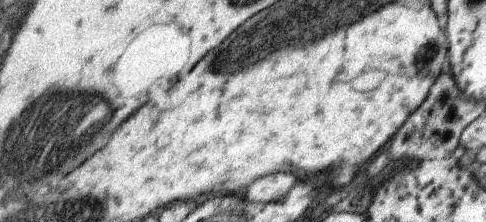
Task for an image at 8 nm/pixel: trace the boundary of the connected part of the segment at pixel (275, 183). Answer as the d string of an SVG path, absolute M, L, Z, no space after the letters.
M273 173L249 185L242 198L249 202L275 202L286 197L298 181L296 173Z

